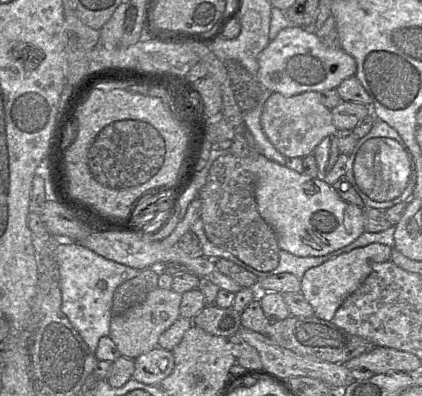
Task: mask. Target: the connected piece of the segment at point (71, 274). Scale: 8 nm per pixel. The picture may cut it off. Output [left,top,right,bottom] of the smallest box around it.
[54,240,141,353]

